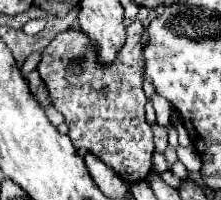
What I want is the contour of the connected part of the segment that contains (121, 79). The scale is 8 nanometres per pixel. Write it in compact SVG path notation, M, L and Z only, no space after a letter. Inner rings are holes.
M141 21L127 25L127 41L113 63L99 63L97 49L87 39L87 35L77 29L67 29L45 47L43 59L37 65L53 107L63 113L65 123L69 125L69 137L75 149L87 149L127 183L147 179L155 151L151 125L145 121L145 93L141 89L145 77L141 71L143 31L145 27Z

